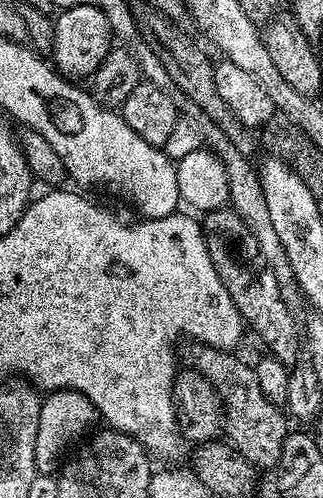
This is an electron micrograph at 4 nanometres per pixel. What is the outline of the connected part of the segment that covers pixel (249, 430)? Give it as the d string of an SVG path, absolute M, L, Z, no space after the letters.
M208 347L197 348L194 355L193 370L199 371L208 381L212 381L218 395L222 398L222 414L224 416L224 435L229 442L255 469L269 469L280 459L282 446L288 434L288 415L279 404L268 401L264 397L264 389L260 389L260 381L256 381L253 366L226 349Z

